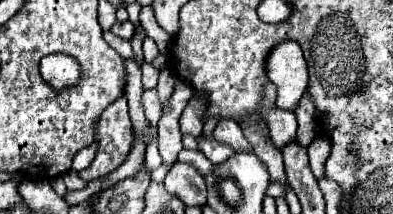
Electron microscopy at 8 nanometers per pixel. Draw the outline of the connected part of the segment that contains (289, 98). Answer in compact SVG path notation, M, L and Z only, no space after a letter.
M282 41L269 54L267 77L278 87L276 105L280 109L294 109L308 87L308 67L302 49L294 41Z

